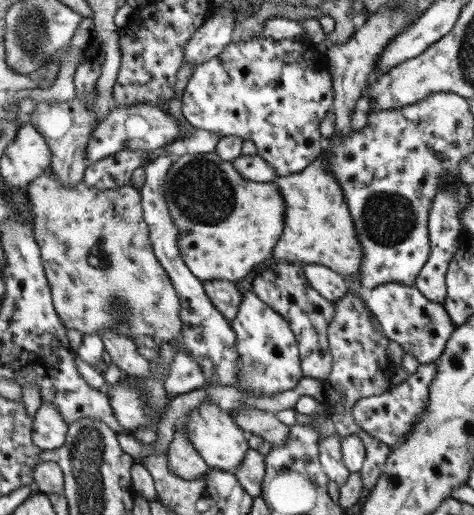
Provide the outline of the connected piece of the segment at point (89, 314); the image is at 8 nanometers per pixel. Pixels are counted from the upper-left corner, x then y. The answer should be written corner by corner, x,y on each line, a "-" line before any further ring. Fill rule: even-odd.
49,167
36,181
33,181
28,187
29,197
35,205
35,229
38,237
38,245
41,246
42,261
45,264
45,272
49,278
50,287
53,292
53,302
57,312
61,316
67,328
77,329
83,334
105,335
108,328
114,328
121,336
134,340
138,336
153,337
157,342
179,341
183,337
183,321
181,318
181,296
177,292
169,273
164,269
162,262
158,259
153,241
151,238
149,225
145,220
143,212
143,197
141,190
132,185
121,188
102,190
97,187
86,185
85,181
69,187
63,185
61,178
53,172
53,167

